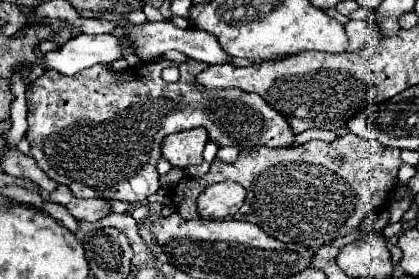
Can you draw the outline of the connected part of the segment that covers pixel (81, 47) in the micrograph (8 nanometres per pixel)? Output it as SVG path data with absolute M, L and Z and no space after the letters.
M79 34L75 38L69 38L57 50L43 54L41 66L43 70L57 70L61 74L73 76L95 64L115 62L117 58L121 58L121 48L115 36Z

